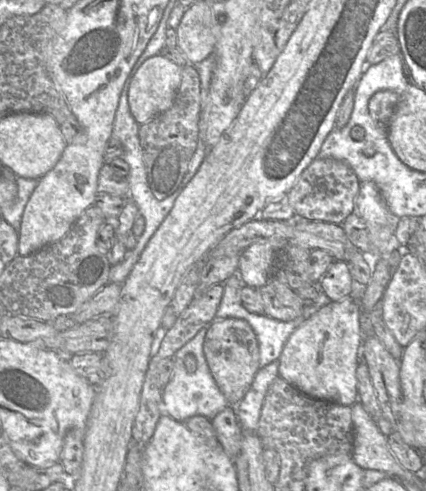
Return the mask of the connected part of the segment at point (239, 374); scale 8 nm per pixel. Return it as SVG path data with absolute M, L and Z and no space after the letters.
M215 319L207 330L204 353L209 369L229 405L237 405L251 387L260 369L259 345L254 330L243 319Z

